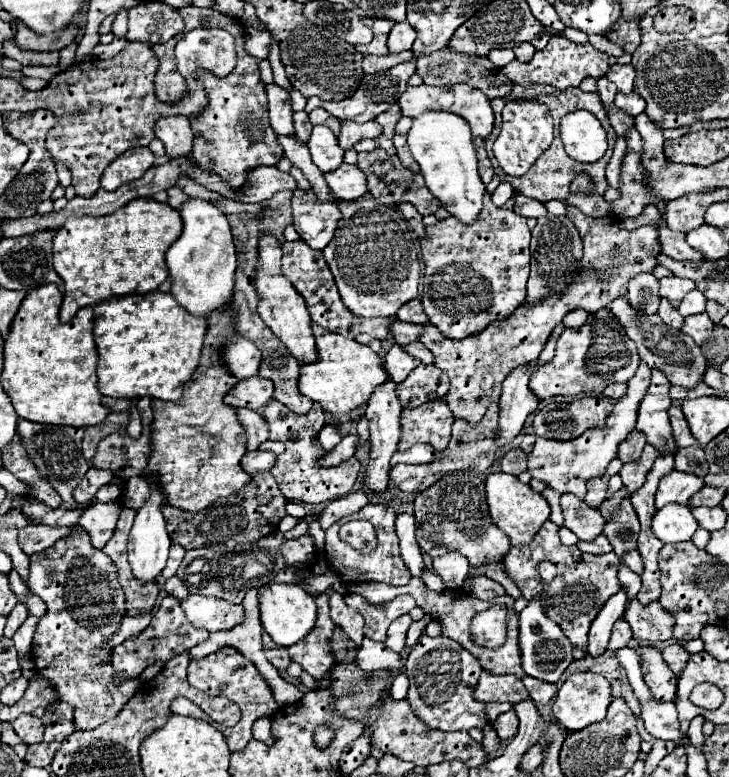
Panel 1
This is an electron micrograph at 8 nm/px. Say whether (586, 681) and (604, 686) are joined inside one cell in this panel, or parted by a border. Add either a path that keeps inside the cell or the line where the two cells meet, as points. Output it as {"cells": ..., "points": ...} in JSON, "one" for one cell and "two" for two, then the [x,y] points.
{"cells":"one","points":[[595,681]]}

